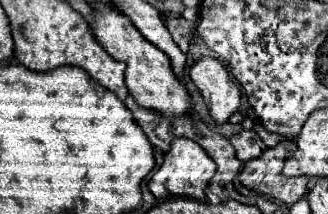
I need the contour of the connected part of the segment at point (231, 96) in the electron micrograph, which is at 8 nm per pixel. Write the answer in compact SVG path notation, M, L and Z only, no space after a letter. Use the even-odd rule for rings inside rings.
M203 58L191 68L189 76L203 94L211 118L217 124L229 122L241 106L241 88L229 78L225 66L215 58Z

